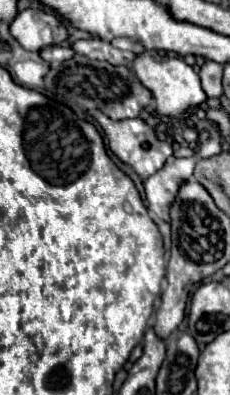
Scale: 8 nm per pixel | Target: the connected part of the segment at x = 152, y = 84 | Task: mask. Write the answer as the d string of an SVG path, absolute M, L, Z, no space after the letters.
M147 50L135 54L131 68L137 72L139 80L153 92L153 98L157 102L157 112L160 115L176 118L182 126L182 136L185 141L188 143L196 142L198 133L186 126L185 118L190 117L190 109L207 100L197 72L189 64L185 64L185 60L181 60L177 56L159 56L157 52L147 52Z

